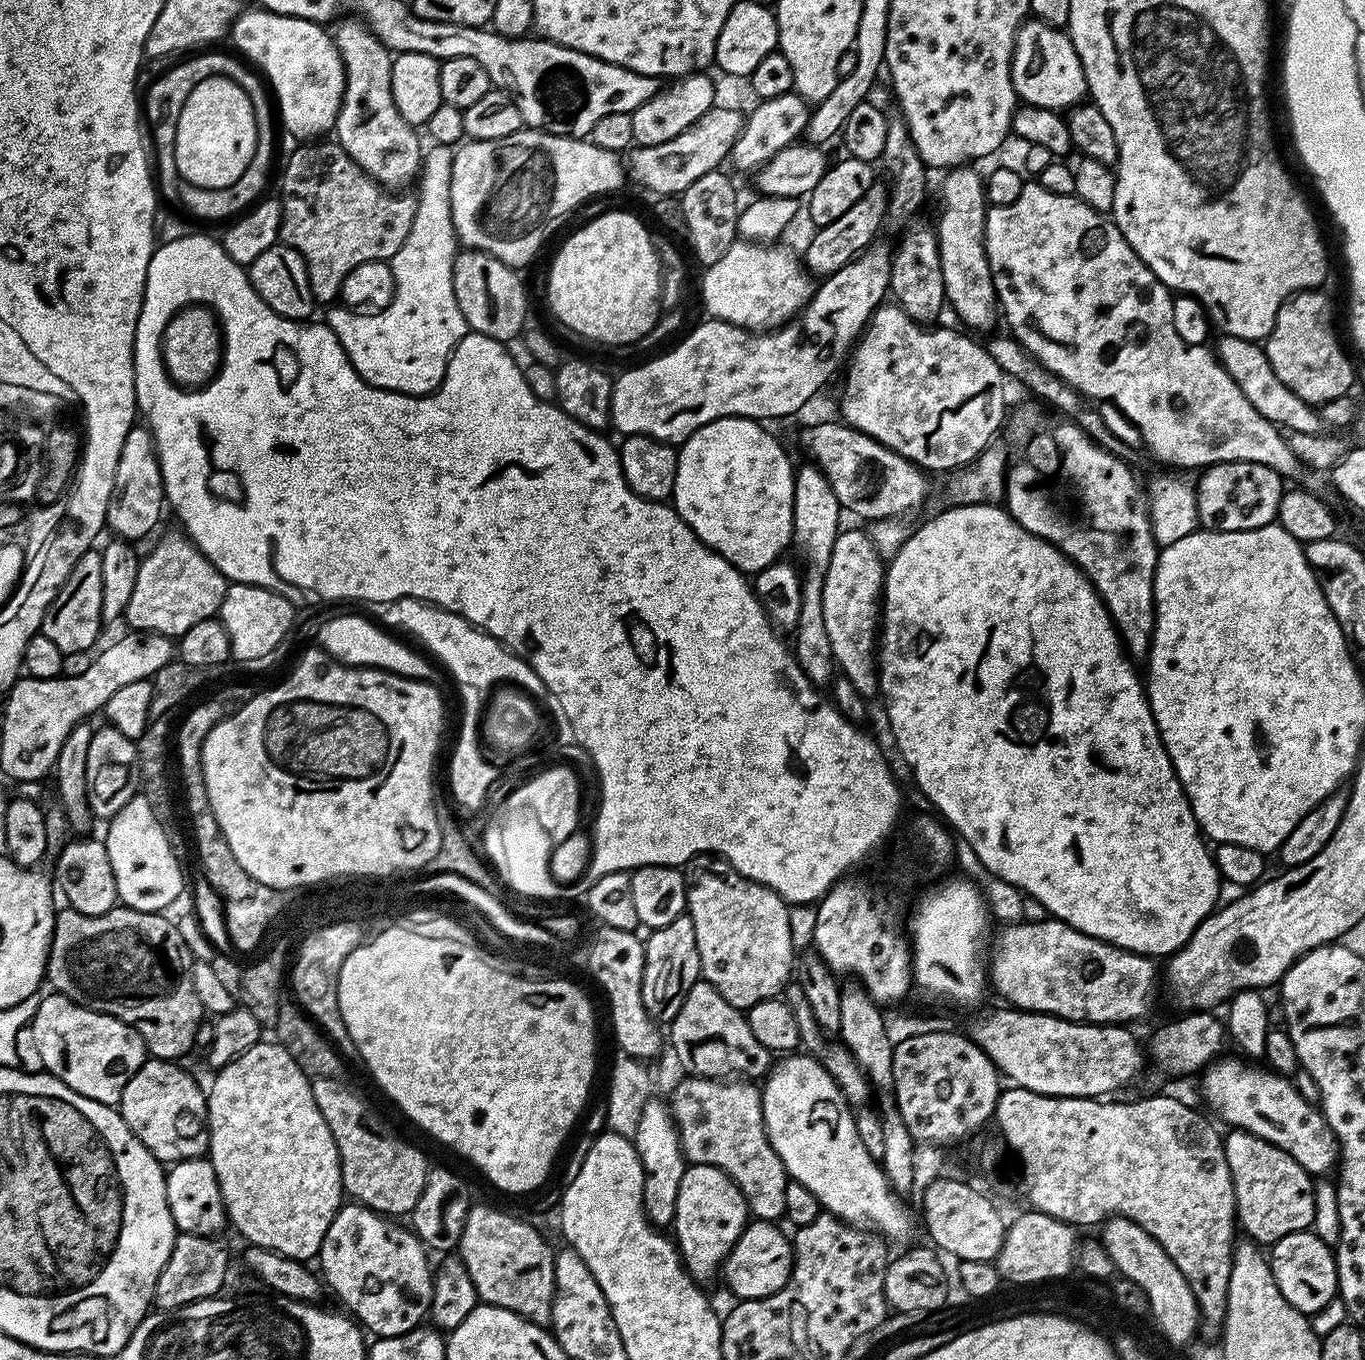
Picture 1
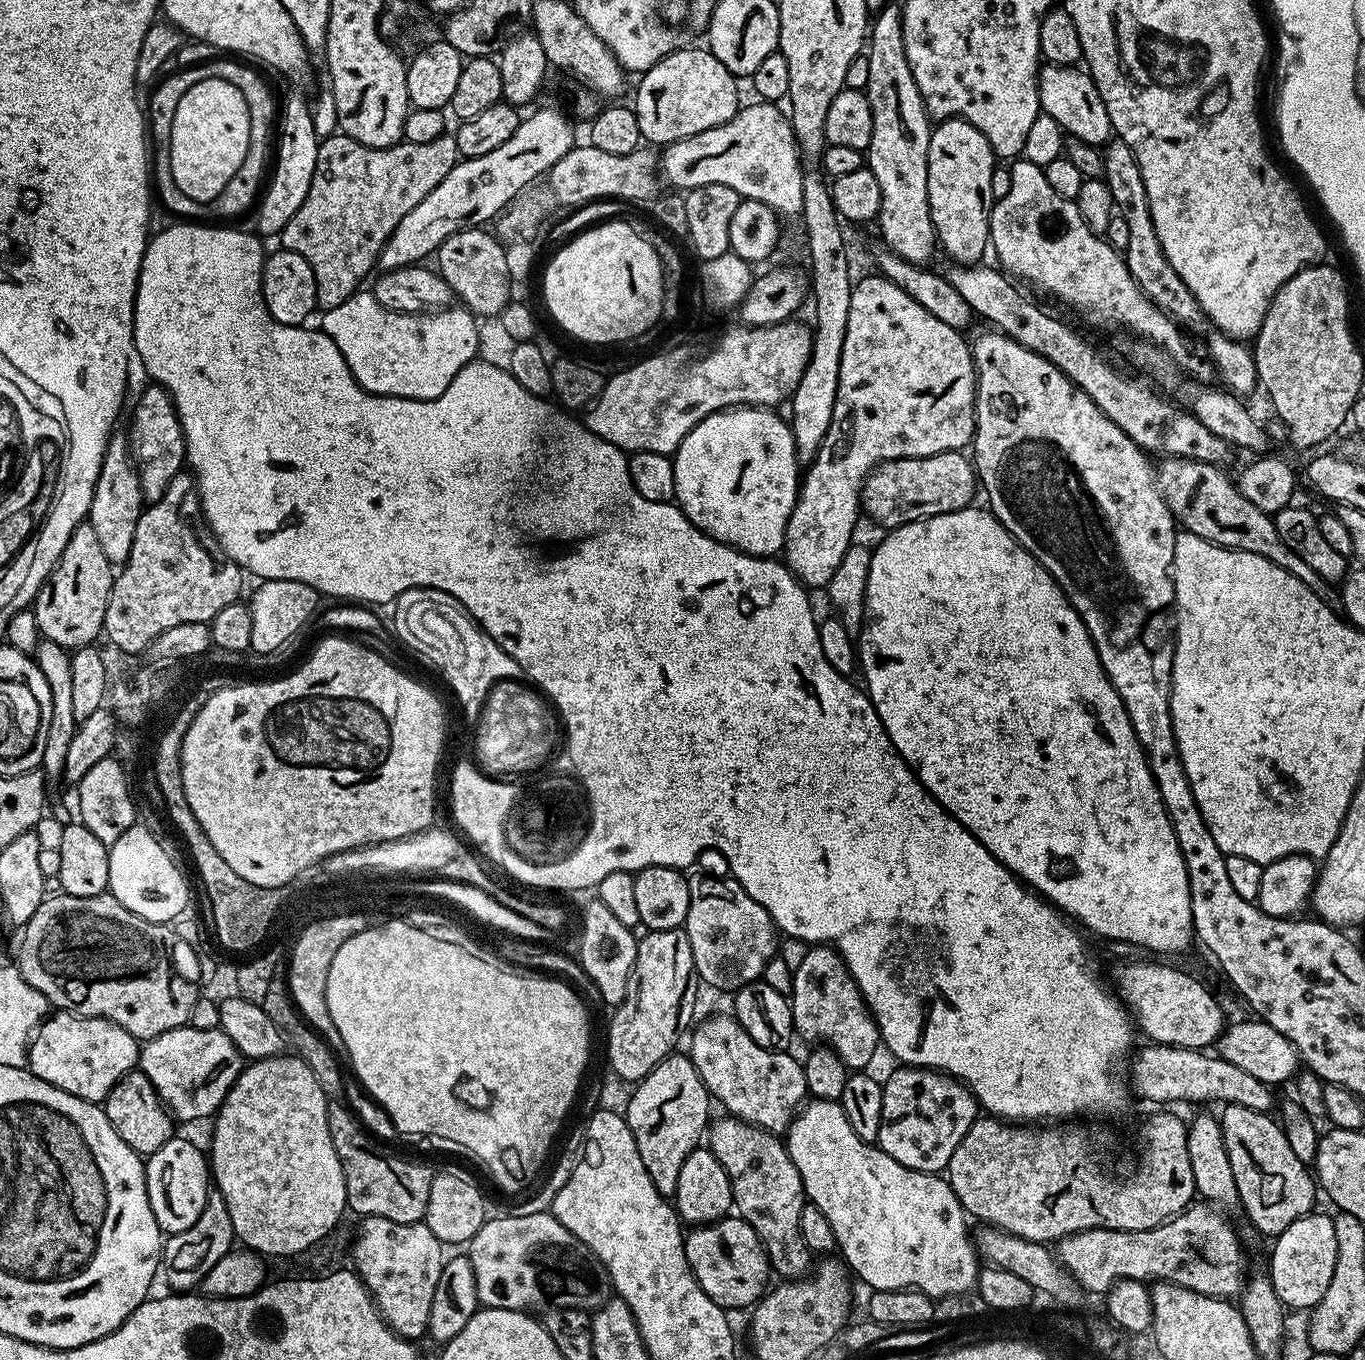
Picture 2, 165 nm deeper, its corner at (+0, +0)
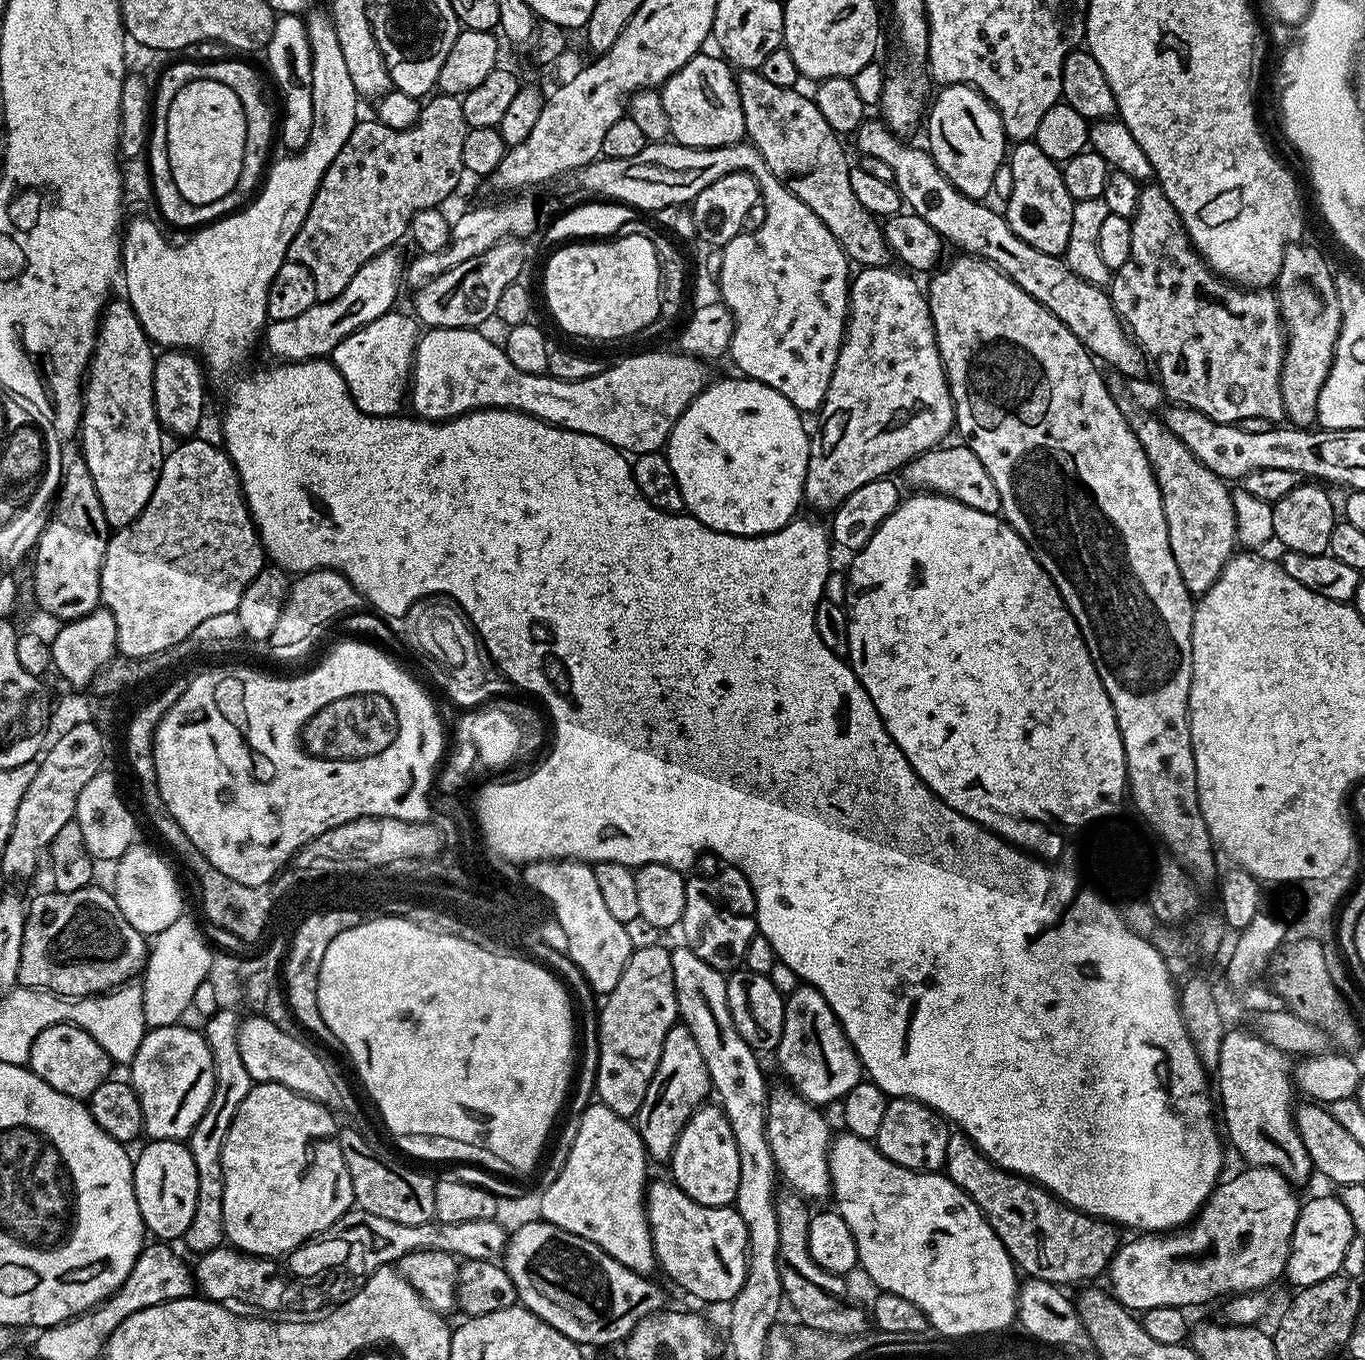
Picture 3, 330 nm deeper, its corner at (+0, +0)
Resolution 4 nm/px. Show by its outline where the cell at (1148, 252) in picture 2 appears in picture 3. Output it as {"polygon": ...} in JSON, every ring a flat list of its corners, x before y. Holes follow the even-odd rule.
{"polygon":[[1148,182,1143,185,1140,189,1140,193,1138,194,1138,206,1136,207,1136,212,1131,216,1132,222,1132,233,1130,234,1130,258,1128,259,1122,267,1115,269,1114,275,1110,280,1110,295,1112,298,1112,305,1114,306,1114,310,1120,315,1120,321,1124,323,1125,328,1128,329,1131,337,1135,340,1136,345,1140,347,1140,349,1144,352,1144,355,1151,367,1154,369,1154,376,1156,372,1156,376,1160,379,1160,388,1165,392,1166,395,1169,396,1171,403,1176,406,1183,406,1186,408,1193,408,1194,410,1198,410,1202,414,1206,414,1206,418,1210,418,1214,422,1222,422,1223,424,1238,424,1239,420,1242,418,1249,417,1261,417,1268,418,1275,422,1280,422,1285,419,1284,415,1284,403,1282,402,1282,390,1280,389,1280,371,1282,370,1282,366,1284,365,1284,349,1286,347,1286,333,1284,330,1284,321,1280,318,1280,304,1276,300,1275,291,1272,290,1249,290,1244,286,1237,286,1235,283,1229,282,1224,279,1223,276,1212,271,1211,268,1208,267,1204,262,1203,256,1200,255,1199,252,1196,251,1195,248,1192,247,1192,239,1188,236,1188,232,1184,229,1184,223,1182,222,1182,218,1178,214,1178,210,1176,209,1175,204,1170,202,1170,198,1166,196,1166,194,1160,189,1159,183,1156,182]]}

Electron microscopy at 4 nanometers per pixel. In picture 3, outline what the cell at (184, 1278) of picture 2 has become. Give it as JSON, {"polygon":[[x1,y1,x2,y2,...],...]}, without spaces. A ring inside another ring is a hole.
{"polygon":[[217,1010,207,1017,205,1024,208,1025,203,1025,202,1028,204,1041,210,1046,210,1054,214,1058,214,1094,210,1094,210,1106,206,1106,206,1114,198,1118,198,1126,194,1126,186,1141,194,1158,194,1170,198,1170,198,1206,194,1206,194,1218,183,1234,182,1244,195,1254,209,1252,225,1243,222,1218,222,1146,226,1142,230,1122,234,1122,234,1114,238,1106,242,1106,242,1098,246,1098,254,1083,250,1074,246,1074,246,1066,242,1066,242,1054,238,1054,241,1017,234,1013,236,1012,232,1010]]}

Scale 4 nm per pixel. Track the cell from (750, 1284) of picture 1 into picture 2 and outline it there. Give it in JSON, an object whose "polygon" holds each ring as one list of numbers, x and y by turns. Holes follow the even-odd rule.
{"polygon":[[729,1214,713,1224,693,1227,684,1237,684,1249,698,1286,706,1290,718,1307,748,1310,765,1295,770,1277,768,1255,758,1234,739,1215]]}

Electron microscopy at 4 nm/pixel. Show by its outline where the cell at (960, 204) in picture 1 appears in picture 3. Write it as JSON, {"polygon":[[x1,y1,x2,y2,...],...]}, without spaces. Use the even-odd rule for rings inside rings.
{"polygon":[[950,84,939,89,940,93,936,96,936,101,931,101,930,107,926,112,926,124,928,120,928,144,927,151,931,152,938,170,946,174,946,178,962,194,970,198,983,201,984,195,987,197,992,191,994,174,998,174,998,166,1005,163,1006,137,1002,118,998,114,996,107,984,97,979,90,971,88,969,84]]}

